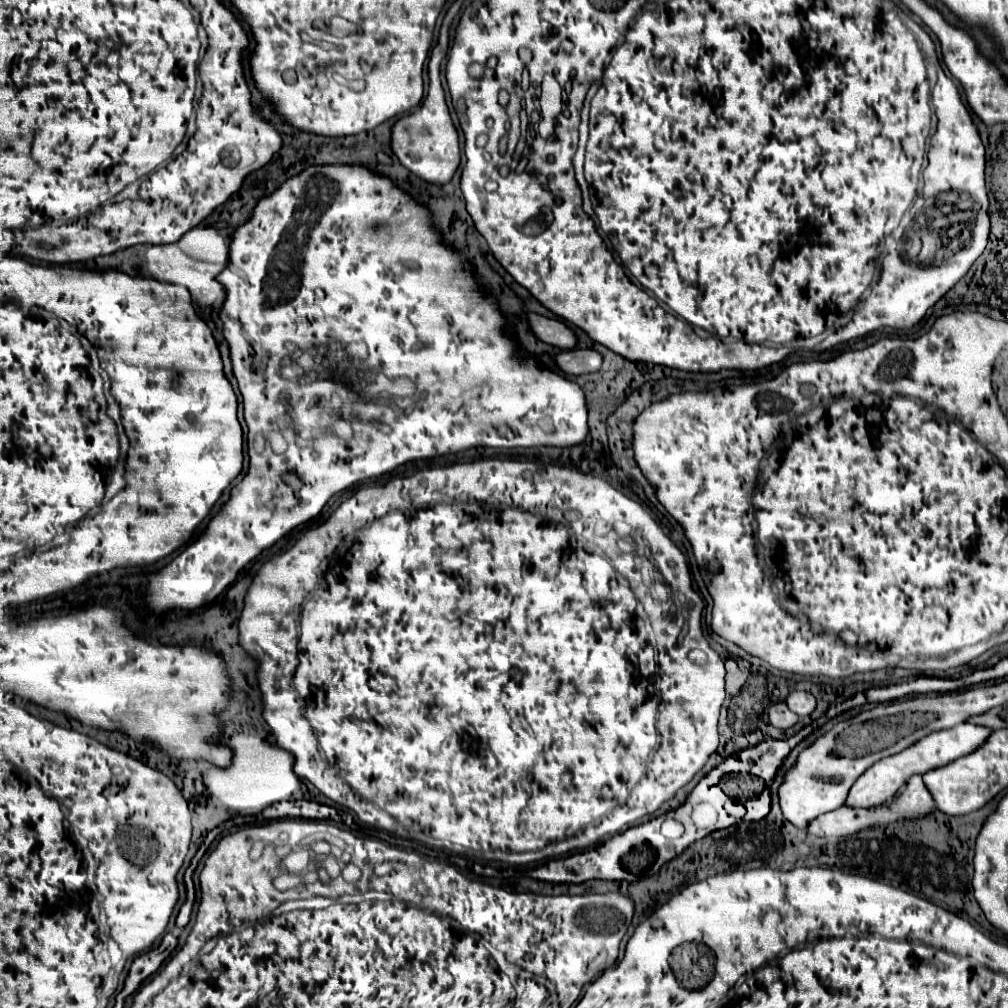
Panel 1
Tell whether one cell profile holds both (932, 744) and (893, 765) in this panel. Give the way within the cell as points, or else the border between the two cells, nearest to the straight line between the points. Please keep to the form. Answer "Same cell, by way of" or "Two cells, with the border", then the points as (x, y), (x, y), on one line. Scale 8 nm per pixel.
Same cell, by way of (912, 753)

